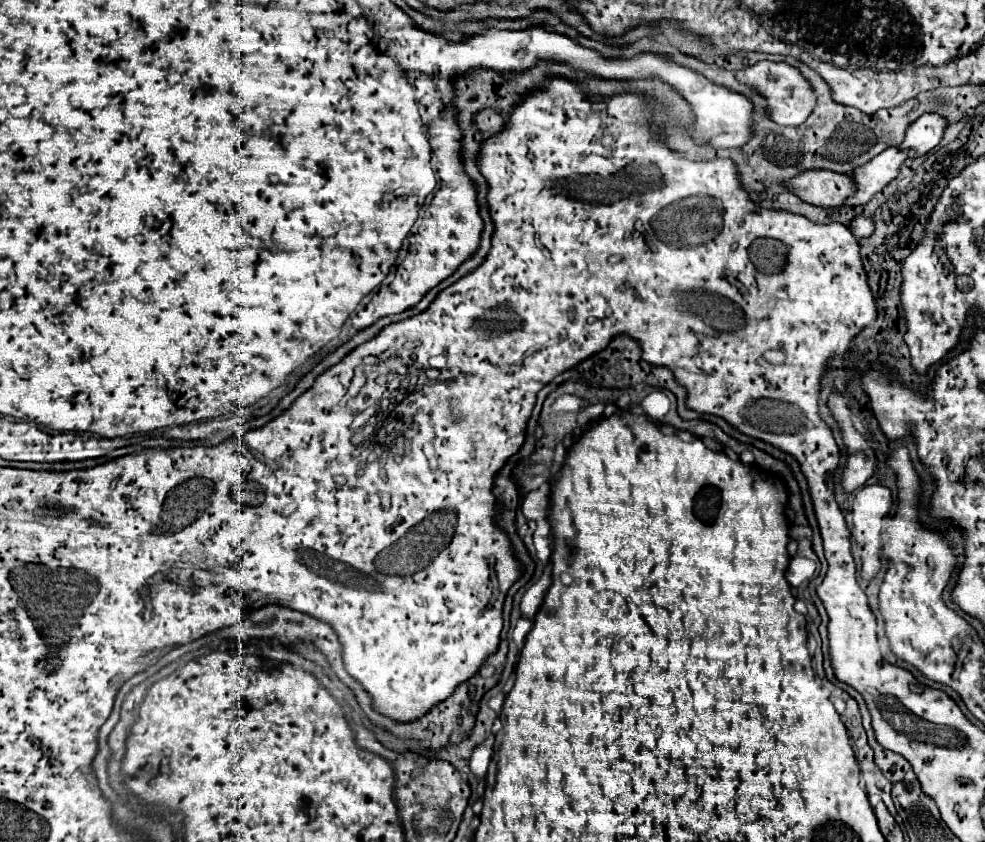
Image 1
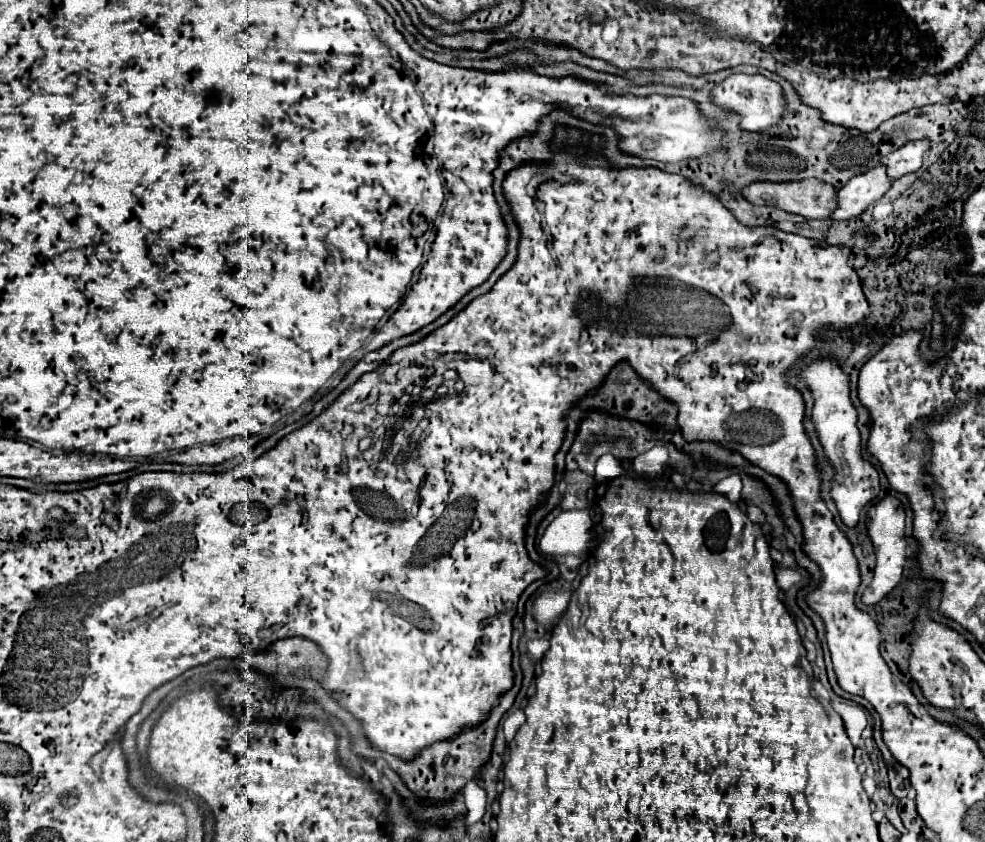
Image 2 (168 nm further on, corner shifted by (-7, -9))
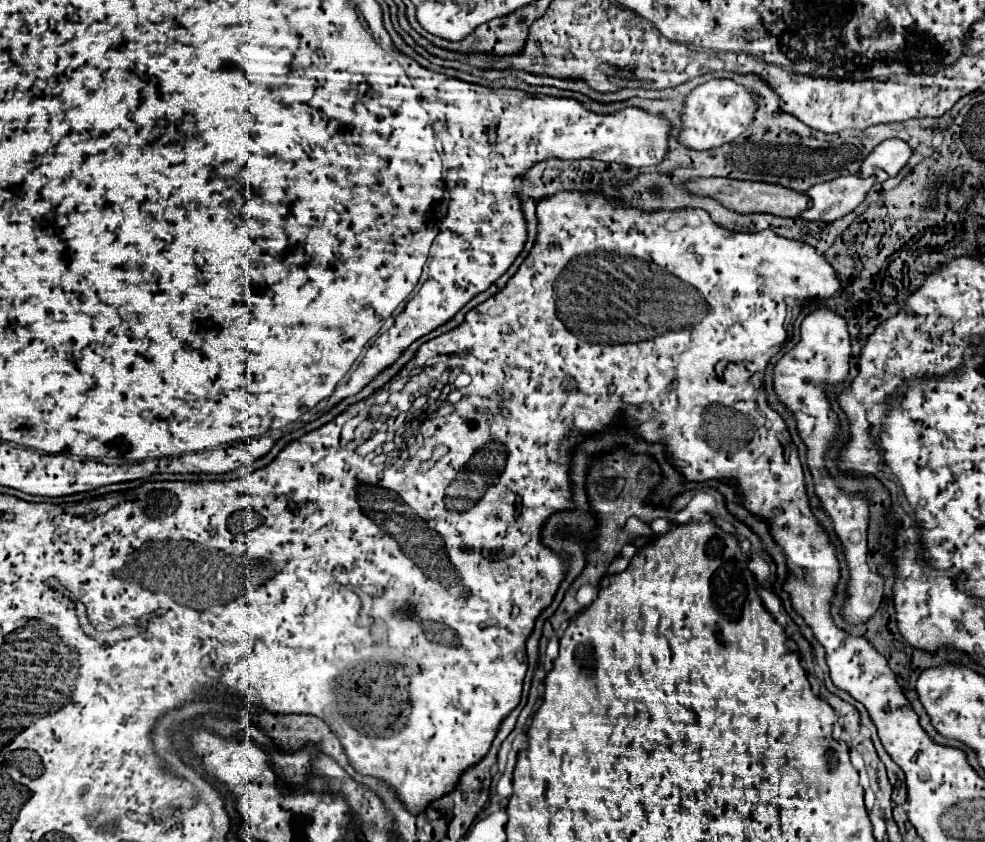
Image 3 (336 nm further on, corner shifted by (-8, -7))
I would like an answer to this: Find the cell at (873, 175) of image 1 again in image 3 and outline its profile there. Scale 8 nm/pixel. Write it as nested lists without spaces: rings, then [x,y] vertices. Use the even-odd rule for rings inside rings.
[[[845,175],[827,183],[819,183],[807,191],[813,207],[801,217],[809,221],[835,221],[855,211],[871,191],[877,179],[861,175]]]

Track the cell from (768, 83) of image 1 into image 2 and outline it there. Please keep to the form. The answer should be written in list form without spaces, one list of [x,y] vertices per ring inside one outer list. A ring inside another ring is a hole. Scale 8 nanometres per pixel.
[[[744,73],[730,75],[722,83],[718,83],[710,91],[710,99],[714,105],[736,113],[740,117],[738,125],[742,131],[764,131],[764,129],[776,125],[776,121],[780,121],[780,117],[784,113],[784,105],[786,105],[778,83],[766,79],[764,75],[744,75]]]

